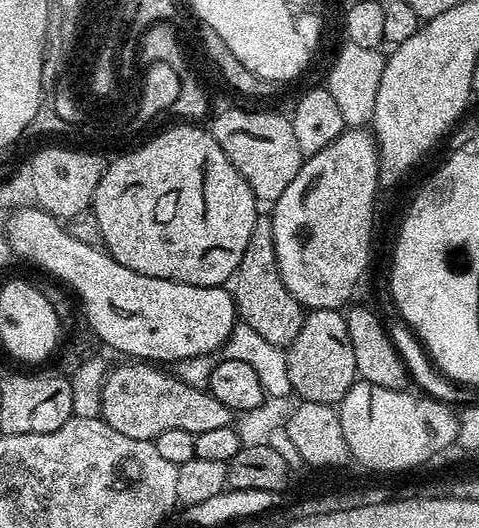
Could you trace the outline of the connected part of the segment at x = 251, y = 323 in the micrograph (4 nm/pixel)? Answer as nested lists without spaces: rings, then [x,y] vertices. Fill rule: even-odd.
[[[268,216],[257,218],[251,239],[247,242],[247,251],[243,251],[243,259],[232,278],[231,292],[236,316],[247,327],[251,327],[251,331],[267,339],[267,343],[288,347],[295,335],[299,335],[299,327],[303,327],[305,322],[306,310],[283,283],[275,253],[273,222]]]

